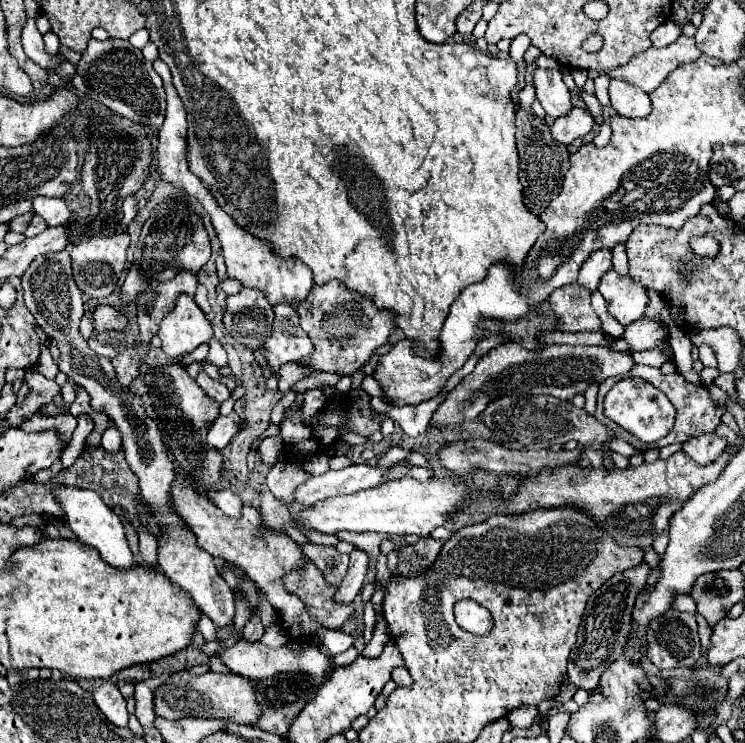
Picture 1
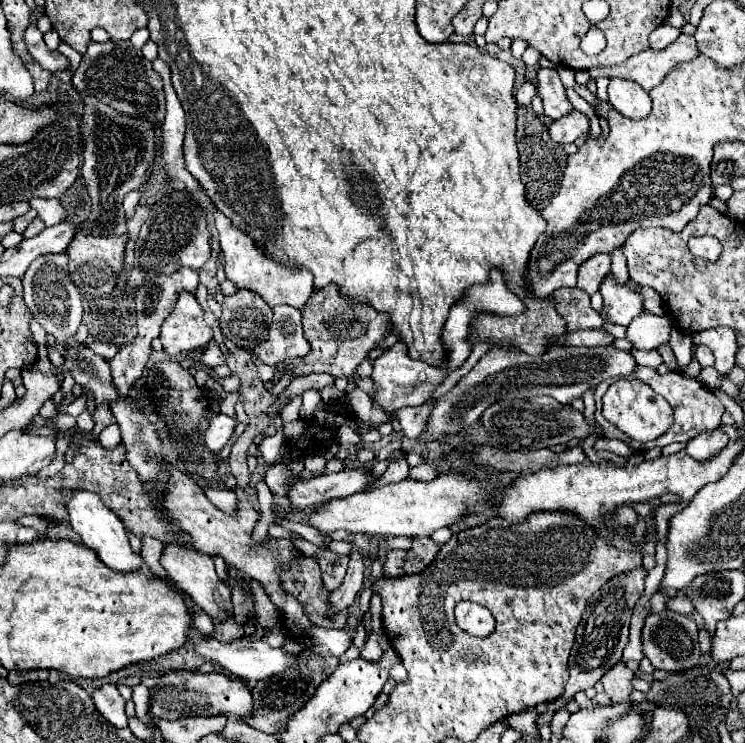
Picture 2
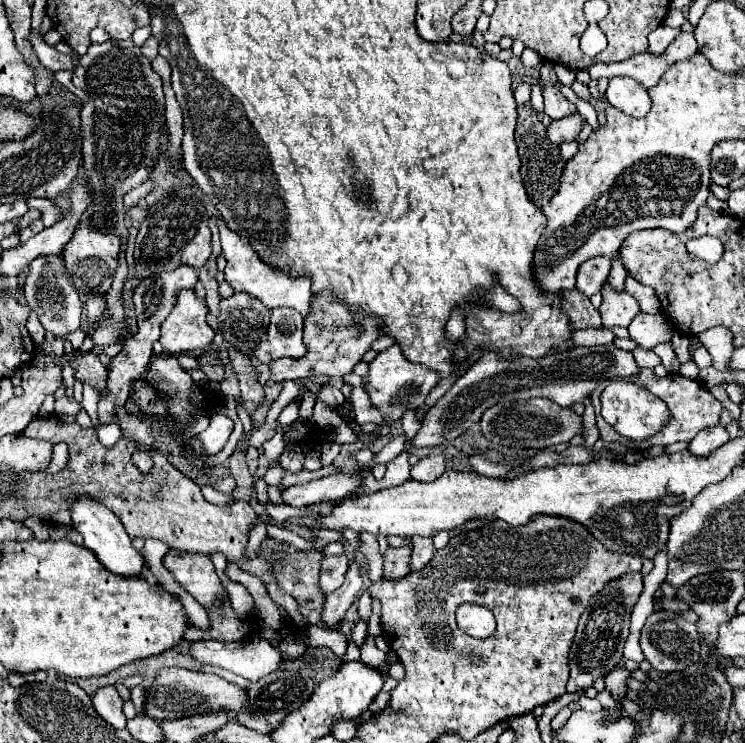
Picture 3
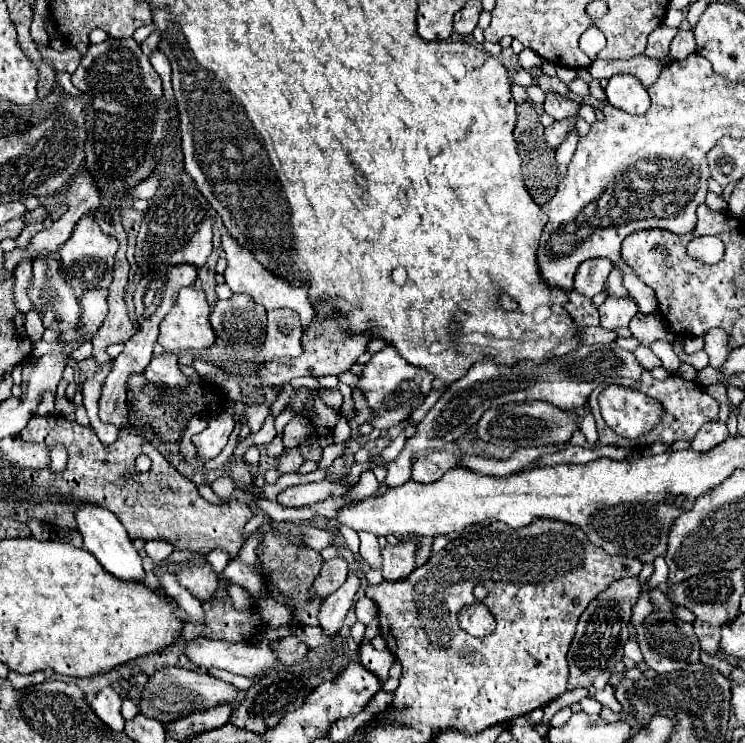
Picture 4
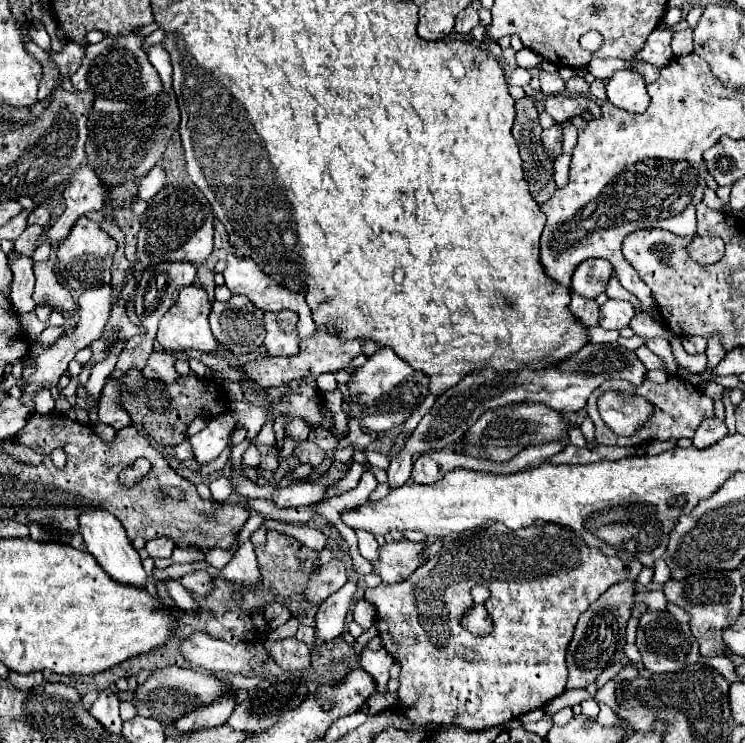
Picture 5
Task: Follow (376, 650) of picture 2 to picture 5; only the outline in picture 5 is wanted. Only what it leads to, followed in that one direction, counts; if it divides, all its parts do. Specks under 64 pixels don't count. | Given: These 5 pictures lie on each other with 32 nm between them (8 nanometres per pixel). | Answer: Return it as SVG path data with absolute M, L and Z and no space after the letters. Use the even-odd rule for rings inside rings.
M368 648L362 650L362 658L360 658L360 666L374 678L376 684L376 692L378 694L386 694L386 684L388 684L388 668L392 666L392 656L388 656L384 650L372 652Z

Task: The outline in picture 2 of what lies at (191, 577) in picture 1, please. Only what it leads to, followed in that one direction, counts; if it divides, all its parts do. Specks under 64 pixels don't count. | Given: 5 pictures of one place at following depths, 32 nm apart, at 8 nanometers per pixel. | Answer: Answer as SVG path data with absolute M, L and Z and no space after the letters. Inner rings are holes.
M166 546L162 558L160 558L162 566L166 568L166 572L170 574L170 578L186 592L192 596L192 600L208 614L208 616L220 616L220 620L224 620L226 610L232 610L232 602L230 602L230 590L228 586L218 578L216 570L214 570L214 562L208 554L202 552L188 552L188 548L172 548Z

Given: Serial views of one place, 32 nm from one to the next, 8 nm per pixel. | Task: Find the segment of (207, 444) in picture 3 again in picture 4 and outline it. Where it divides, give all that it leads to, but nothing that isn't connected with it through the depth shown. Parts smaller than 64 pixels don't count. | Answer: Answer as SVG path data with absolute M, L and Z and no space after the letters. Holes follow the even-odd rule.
M230 414L212 416L208 422L208 428L192 436L192 444L196 446L198 458L200 460L216 458L226 446L230 434L232 434L232 416Z

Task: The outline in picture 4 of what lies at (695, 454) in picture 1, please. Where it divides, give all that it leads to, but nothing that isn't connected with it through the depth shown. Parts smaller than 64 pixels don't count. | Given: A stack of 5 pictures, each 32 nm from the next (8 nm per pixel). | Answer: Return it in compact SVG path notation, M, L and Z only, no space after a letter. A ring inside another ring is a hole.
M706 422L692 440L692 448L706 452L728 438L728 428L724 422Z

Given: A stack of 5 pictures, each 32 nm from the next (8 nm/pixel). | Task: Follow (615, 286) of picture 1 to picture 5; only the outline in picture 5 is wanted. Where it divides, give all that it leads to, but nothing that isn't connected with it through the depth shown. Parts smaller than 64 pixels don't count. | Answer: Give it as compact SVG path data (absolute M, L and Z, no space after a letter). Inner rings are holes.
M608 300L604 306L600 306L600 326L606 330L620 330L628 326L632 316L634 308L630 302Z

